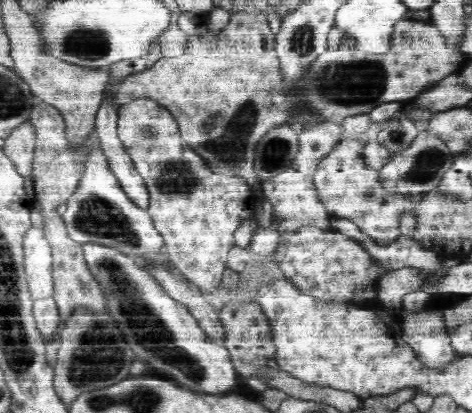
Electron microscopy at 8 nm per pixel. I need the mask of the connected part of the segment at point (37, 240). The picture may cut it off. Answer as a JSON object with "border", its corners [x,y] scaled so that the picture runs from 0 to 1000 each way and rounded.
{"border":[[[66,547],[49,567],[51,659],[68,722],[108,719],[112,707],[110,615],[93,557]]]}

